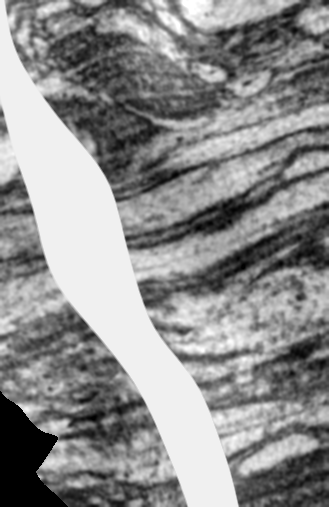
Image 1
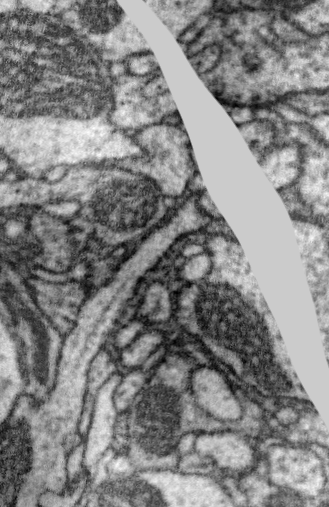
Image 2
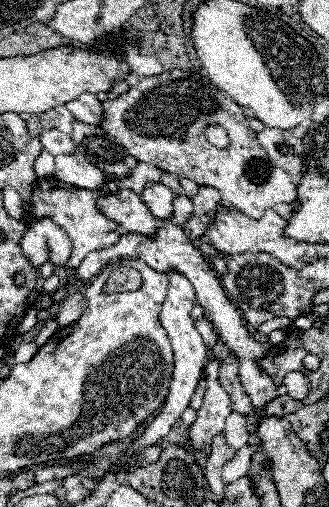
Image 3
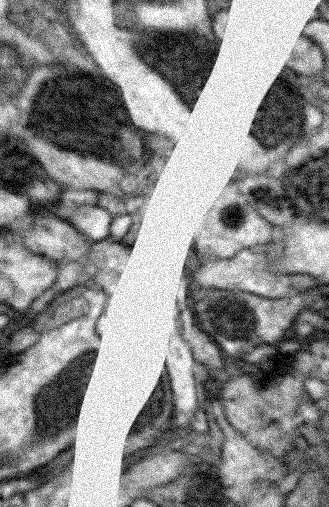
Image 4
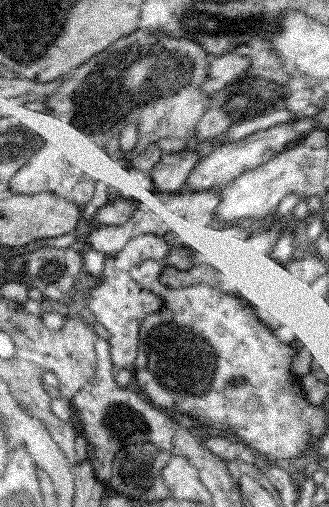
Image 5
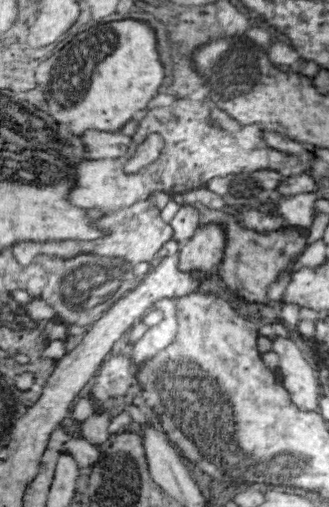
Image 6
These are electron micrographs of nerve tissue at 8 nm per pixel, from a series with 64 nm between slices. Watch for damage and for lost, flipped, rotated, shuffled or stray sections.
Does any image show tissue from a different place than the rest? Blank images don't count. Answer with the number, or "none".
1

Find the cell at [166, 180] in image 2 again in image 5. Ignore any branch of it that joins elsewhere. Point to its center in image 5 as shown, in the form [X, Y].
[24, 220]

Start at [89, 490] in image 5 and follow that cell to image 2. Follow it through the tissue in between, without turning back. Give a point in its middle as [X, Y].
[133, 356]

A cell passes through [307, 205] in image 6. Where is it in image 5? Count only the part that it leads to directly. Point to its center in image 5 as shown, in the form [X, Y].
[261, 123]

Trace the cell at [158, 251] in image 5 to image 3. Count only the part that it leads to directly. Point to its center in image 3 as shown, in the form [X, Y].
[189, 353]

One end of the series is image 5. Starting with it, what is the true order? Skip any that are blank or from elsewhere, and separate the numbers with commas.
5, 4, 3, 6, 2

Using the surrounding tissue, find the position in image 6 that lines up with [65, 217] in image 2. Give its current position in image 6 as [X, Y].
[38, 305]

